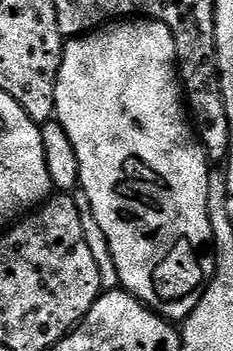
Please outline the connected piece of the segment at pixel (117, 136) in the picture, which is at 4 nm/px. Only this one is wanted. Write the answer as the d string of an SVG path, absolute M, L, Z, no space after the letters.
M140 17L135 21L113 22L83 37L69 38L64 45L64 56L56 82L54 119L62 125L62 129L66 129L66 137L70 137L74 145L74 153L78 153L80 187L86 193L86 197L90 197L90 209L94 209L94 221L98 221L102 233L106 233L110 254L114 256L114 265L118 265L120 287L135 297L138 302L145 303L155 315L160 315L169 321L187 319L189 313L198 305L198 301L202 301L202 293L216 274L216 257L210 216L207 212L207 193L210 190L211 179L210 160L196 138L189 112L186 110L186 100L182 94L182 84L178 74L176 42L170 29L157 19Z

